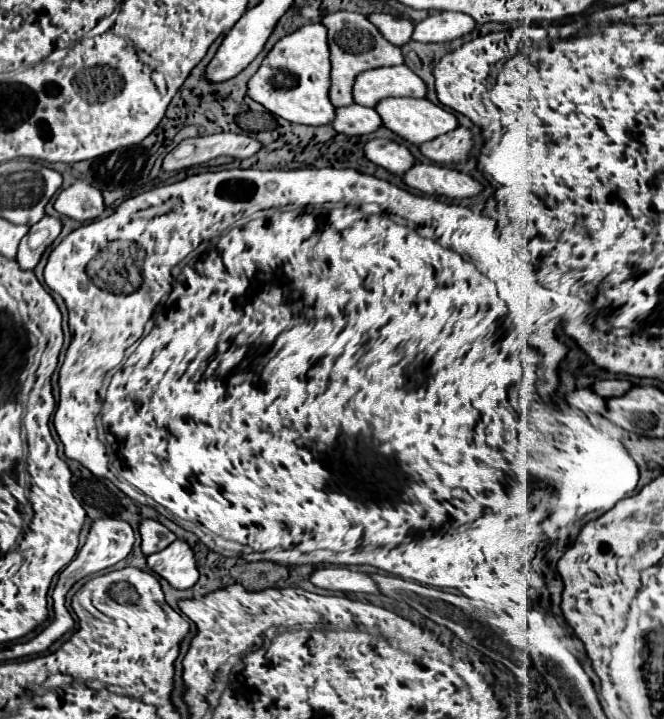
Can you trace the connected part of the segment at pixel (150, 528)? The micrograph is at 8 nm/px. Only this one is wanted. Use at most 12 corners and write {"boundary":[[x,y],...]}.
{"boundary":[[143,519],[141,551],[145,555],[169,547],[177,539],[155,519]]}

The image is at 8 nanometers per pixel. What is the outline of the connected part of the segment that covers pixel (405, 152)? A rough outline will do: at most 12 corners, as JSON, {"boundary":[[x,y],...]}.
{"boundary":[[371,139],[365,157],[395,175],[415,163],[405,145]]}

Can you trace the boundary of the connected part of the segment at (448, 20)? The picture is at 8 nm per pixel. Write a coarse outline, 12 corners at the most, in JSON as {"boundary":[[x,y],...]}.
{"boundary":[[437,13],[415,25],[413,39],[445,43],[477,29],[465,13]]}

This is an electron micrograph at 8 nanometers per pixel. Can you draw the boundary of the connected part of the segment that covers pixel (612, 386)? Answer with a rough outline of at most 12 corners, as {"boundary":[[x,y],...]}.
{"boundary":[[605,379],[593,391],[605,399],[623,395],[631,389],[627,379]]}

